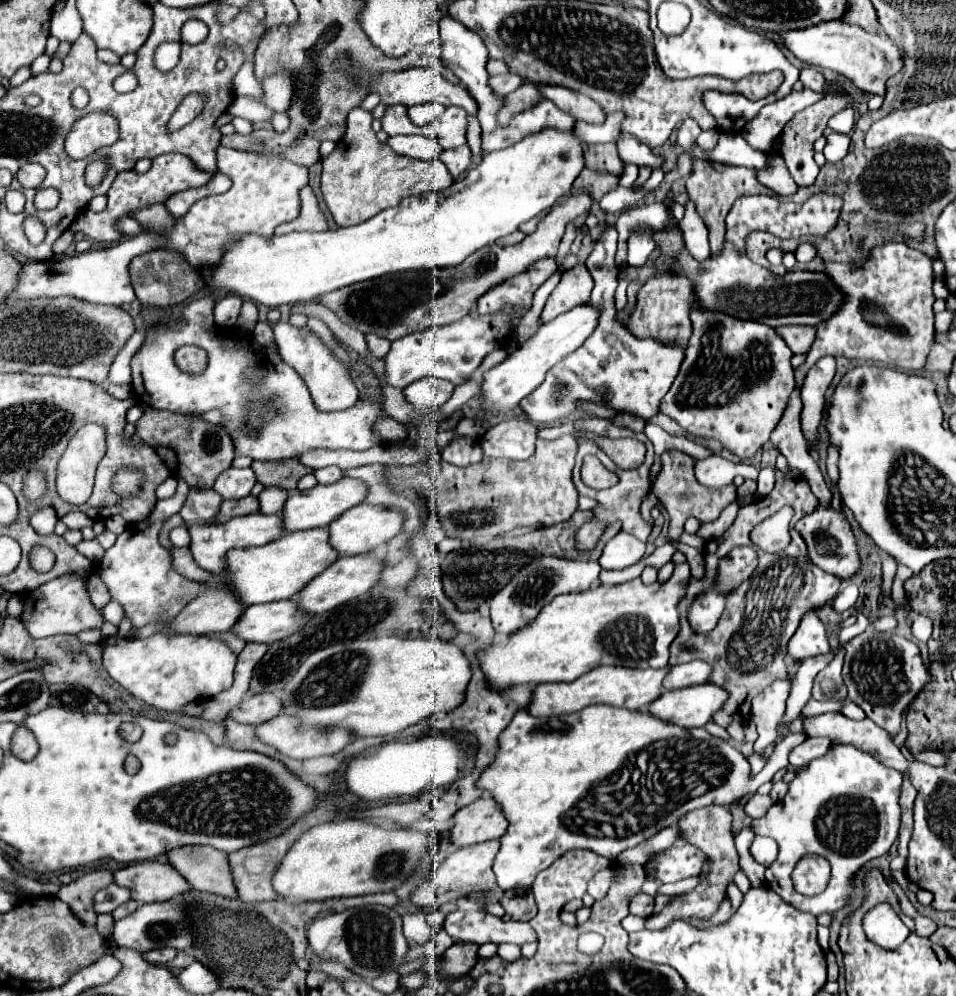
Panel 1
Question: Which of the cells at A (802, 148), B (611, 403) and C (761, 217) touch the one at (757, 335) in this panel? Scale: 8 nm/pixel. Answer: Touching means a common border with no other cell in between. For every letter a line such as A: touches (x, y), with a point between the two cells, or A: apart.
A: apart
B: touches (672, 382)
C: touches (732, 316)

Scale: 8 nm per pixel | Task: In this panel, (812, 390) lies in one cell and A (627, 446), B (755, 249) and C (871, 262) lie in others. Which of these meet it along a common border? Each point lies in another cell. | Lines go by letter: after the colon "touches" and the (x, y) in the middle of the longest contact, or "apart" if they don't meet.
A: apart
B: apart
C: touches (812, 366)

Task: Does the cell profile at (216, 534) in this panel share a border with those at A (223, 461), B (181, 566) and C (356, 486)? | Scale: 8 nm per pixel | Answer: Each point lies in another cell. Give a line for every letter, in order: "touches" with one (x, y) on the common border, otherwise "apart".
A: apart
B: touches (196, 564)
C: touches (281, 523)

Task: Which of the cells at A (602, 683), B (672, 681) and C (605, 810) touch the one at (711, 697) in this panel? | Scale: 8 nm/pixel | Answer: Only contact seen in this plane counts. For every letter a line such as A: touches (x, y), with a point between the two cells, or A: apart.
A: touches (654, 700)
B: touches (684, 686)
C: touches (672, 724)

